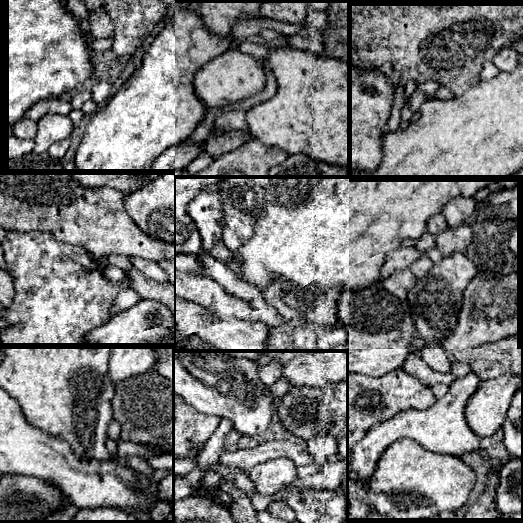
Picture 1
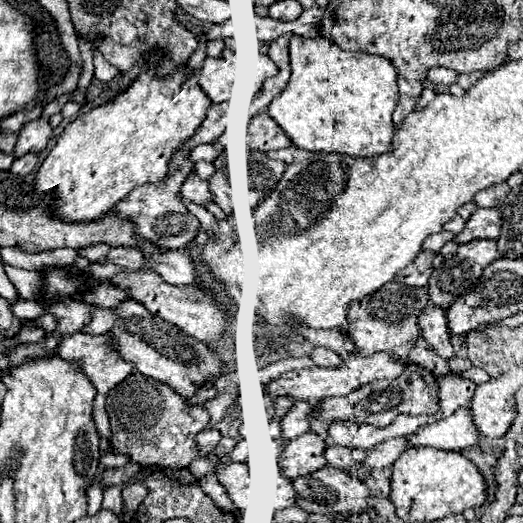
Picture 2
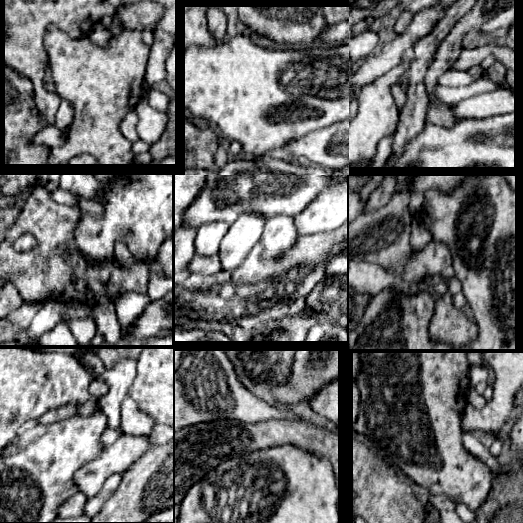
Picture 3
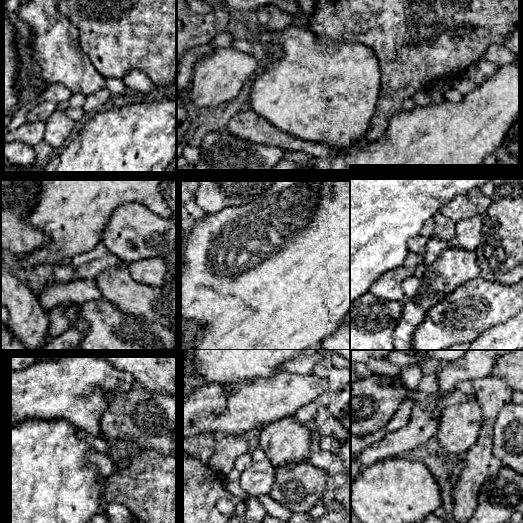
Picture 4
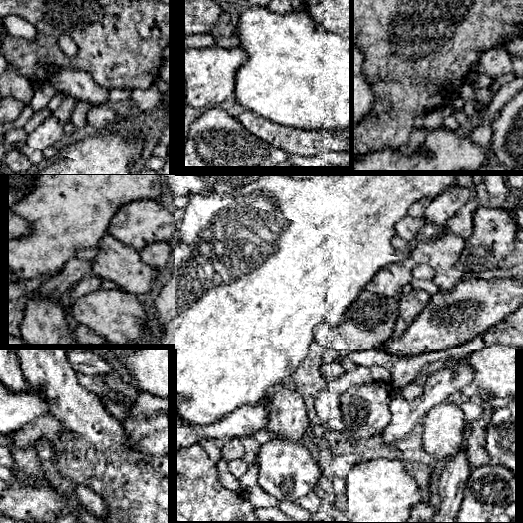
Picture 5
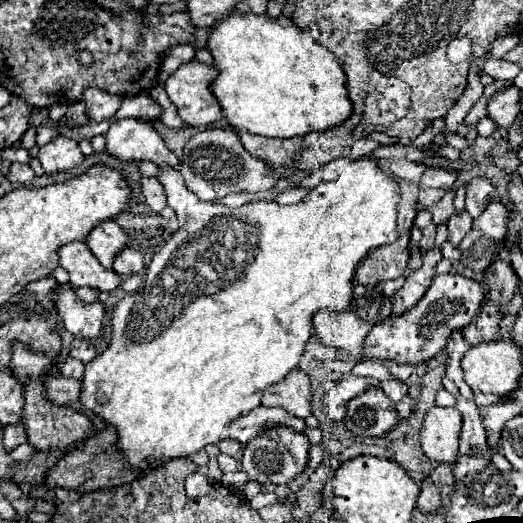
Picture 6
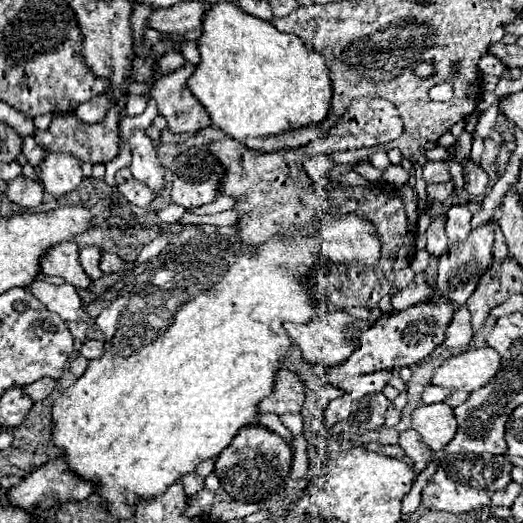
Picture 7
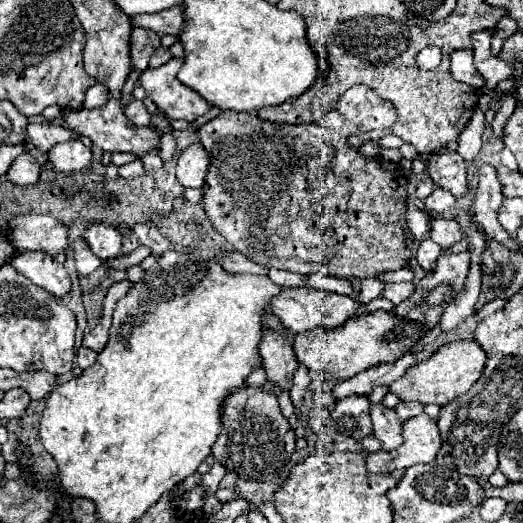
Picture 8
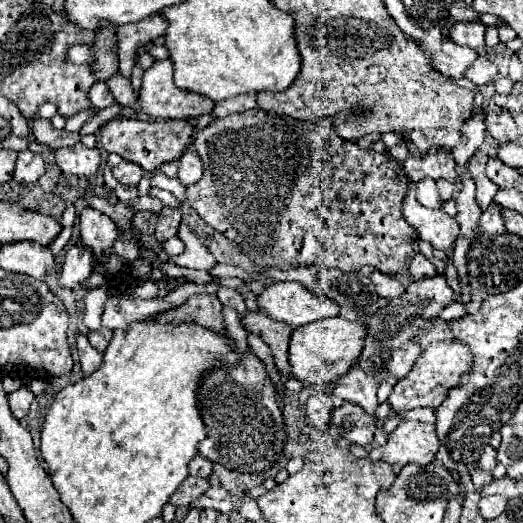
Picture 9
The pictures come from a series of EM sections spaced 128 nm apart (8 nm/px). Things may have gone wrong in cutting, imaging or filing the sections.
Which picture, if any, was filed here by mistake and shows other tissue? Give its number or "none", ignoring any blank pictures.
3

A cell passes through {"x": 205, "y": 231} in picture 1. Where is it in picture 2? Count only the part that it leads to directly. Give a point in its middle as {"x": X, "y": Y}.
{"x": 198, "y": 190}

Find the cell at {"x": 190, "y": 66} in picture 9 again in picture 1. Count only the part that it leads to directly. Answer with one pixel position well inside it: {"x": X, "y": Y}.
{"x": 324, "y": 108}

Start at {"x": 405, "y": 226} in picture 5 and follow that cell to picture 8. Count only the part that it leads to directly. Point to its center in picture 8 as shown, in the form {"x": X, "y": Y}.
{"x": 441, "y": 200}

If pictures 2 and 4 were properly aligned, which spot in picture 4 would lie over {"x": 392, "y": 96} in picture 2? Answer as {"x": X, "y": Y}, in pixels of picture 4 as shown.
{"x": 377, "y": 89}

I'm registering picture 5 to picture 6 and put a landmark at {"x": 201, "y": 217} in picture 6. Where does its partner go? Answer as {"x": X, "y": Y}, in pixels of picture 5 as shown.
{"x": 206, "y": 209}

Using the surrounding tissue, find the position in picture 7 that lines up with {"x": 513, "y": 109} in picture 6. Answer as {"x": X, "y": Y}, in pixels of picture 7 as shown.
{"x": 516, "y": 107}

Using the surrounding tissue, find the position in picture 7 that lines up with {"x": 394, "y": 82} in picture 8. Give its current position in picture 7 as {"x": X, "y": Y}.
{"x": 388, "y": 96}

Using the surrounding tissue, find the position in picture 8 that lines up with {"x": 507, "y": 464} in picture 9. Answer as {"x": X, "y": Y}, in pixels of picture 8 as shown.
{"x": 507, "y": 464}

